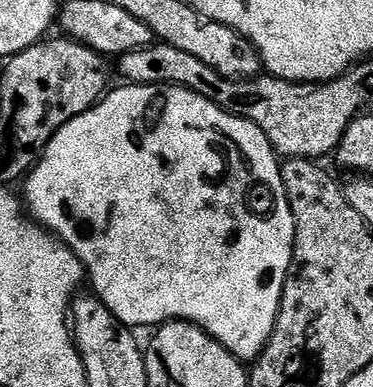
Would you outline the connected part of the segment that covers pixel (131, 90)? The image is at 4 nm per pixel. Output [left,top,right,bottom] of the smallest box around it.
[25,83,294,361]

